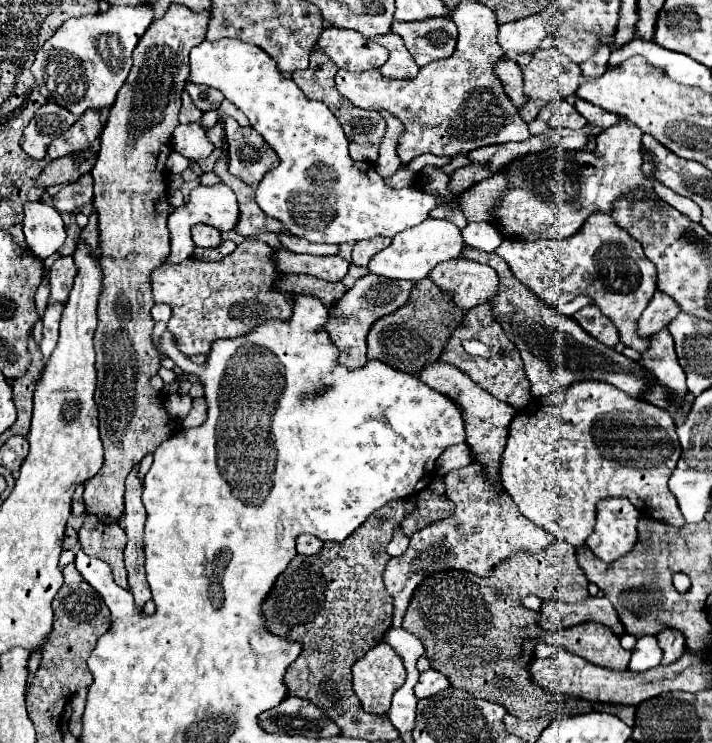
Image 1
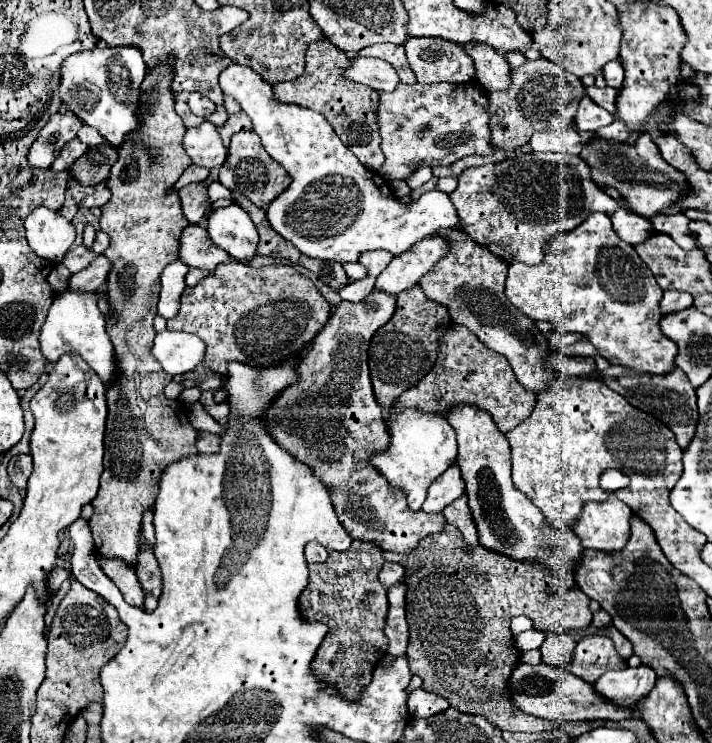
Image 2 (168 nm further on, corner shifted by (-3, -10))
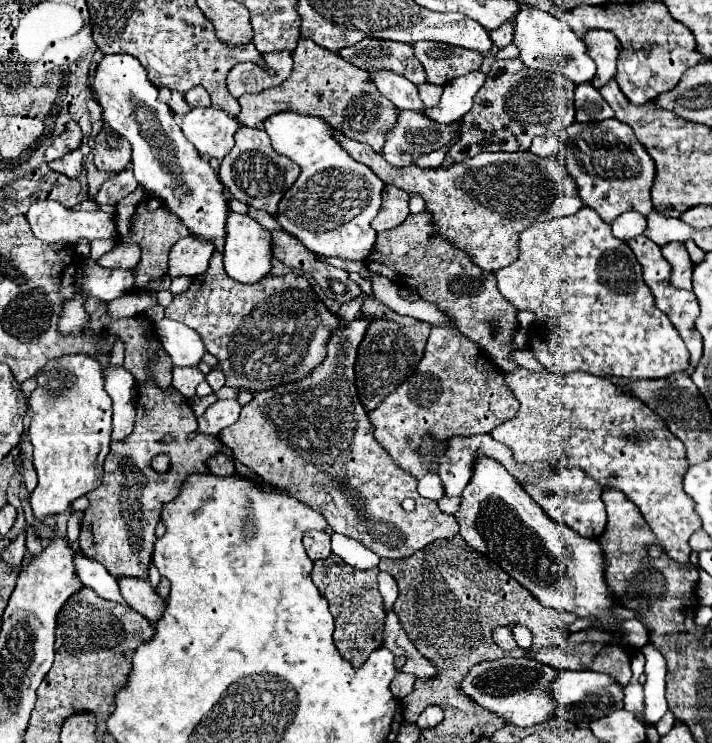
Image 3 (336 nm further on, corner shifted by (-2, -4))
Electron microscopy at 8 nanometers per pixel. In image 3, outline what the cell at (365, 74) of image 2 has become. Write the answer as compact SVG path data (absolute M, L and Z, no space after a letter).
M381 70L381 72L373 72L371 80L377 86L377 90L387 100L391 100L397 108L405 108L405 110L419 110L421 108L417 86L413 82L405 80L405 76L399 76L389 70Z

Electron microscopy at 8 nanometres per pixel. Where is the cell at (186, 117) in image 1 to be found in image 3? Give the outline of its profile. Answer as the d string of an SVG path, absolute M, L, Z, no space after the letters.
M173 92L173 94L171 94L169 106L171 106L171 110L173 110L177 116L185 116L185 114L191 110L191 106L185 102L185 98L183 98L181 92Z

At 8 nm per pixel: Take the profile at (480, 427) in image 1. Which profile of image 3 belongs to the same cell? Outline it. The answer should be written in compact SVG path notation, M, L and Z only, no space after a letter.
M477 456L471 482L465 486L461 506L455 514L459 534L469 546L489 556L505 568L521 586L525 586L543 606L563 612L575 612L579 618L597 616L601 624L617 624L609 612L615 606L611 590L605 584L603 552L597 540L583 538L571 528L549 520L543 508L519 486L497 460Z

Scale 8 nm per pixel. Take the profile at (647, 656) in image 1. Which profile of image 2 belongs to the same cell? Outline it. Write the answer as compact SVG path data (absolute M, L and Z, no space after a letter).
M648 666L626 668L626 670L610 670L592 684L594 692L618 708L632 708L636 702L646 698L654 688L656 676Z

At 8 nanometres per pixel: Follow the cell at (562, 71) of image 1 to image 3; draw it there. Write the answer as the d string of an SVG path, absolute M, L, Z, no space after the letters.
M517 58L515 60L495 60L487 74L485 86L475 94L473 108L463 116L463 136L455 146L449 148L449 156L453 158L453 162L463 162L467 158L481 154L483 150L485 152L529 150L531 140L535 136L557 134L559 130L563 130L575 122L573 92L575 92L575 84L565 76L557 76L557 74L549 74L549 72L529 72L529 68L525 68L525 64L521 64L521 60L517 60Z

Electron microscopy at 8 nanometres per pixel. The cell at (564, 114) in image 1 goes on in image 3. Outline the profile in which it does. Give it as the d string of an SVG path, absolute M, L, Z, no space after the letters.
M537 136L533 138L531 152L537 152L539 156L549 156L549 154L561 154L563 150L563 140L559 136Z

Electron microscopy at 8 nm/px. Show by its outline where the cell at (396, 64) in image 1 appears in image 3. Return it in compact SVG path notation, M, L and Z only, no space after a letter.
M365 38L357 42L355 46L343 48L339 52L341 58L347 62L367 70L393 70L413 84L425 82L425 70L413 56L413 46L403 44L403 42L391 42L391 40L375 40L375 38Z

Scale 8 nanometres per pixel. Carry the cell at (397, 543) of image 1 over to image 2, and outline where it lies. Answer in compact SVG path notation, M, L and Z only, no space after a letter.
M386 562L384 568L382 568L380 574L378 574L378 580L380 580L380 584L382 584L386 590L388 590L390 586L402 582L402 578L404 578L404 570L402 570L400 564L394 564L394 562Z

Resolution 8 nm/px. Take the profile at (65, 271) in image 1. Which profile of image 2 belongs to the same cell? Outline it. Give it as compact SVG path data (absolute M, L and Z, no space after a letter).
M100 254L100 256L94 258L94 262L88 268L84 268L82 272L72 274L68 288L78 290L78 292L98 290L106 284L106 278L108 278L110 270L112 270L112 262L104 254Z

